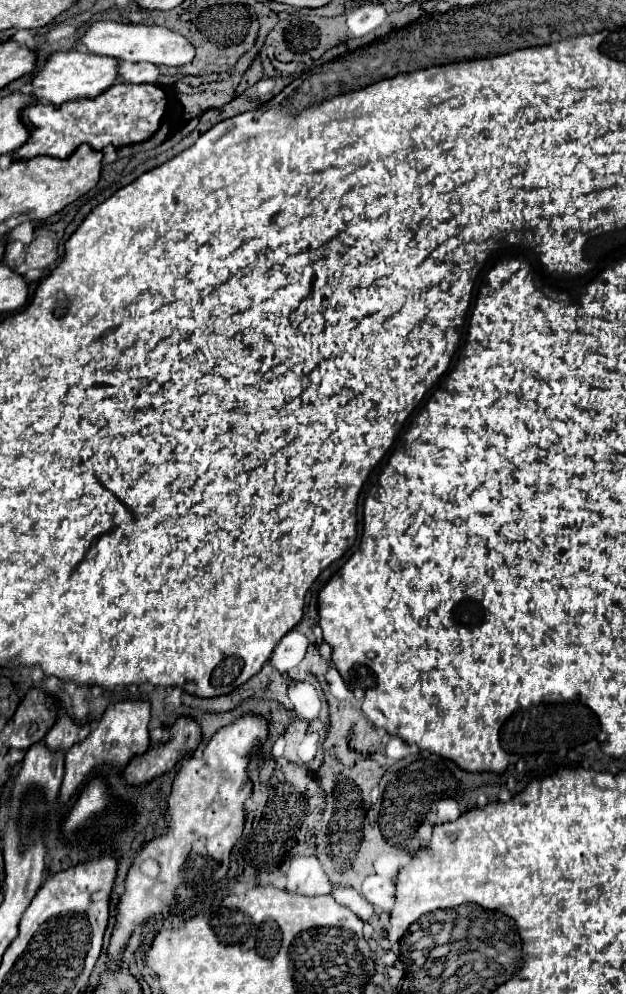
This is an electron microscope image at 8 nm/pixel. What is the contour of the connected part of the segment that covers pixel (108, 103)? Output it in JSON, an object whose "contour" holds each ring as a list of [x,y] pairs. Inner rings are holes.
{"contour":[[[115,83],[99,99],[77,99],[63,105],[35,103],[23,111],[23,123],[27,125],[31,137],[27,143],[13,153],[13,157],[37,157],[49,155],[67,159],[83,143],[93,149],[103,149],[107,145],[123,147],[147,141],[161,123],[161,117],[167,109],[167,95],[161,87],[143,83]]]}

